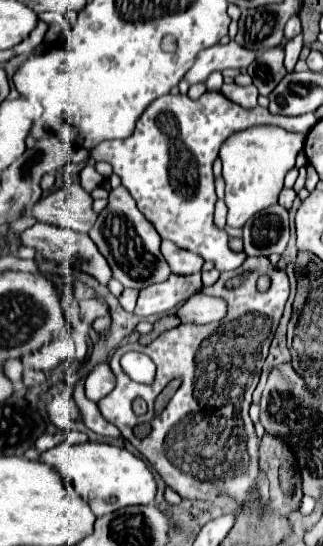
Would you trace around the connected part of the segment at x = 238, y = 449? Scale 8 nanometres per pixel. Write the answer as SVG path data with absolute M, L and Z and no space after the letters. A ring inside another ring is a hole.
M248 257L240 269L222 273L212 287L204 289L204 293L226 299L228 315L224 321L212 325L178 325L160 333L150 345L128 343L118 347L110 359L116 375L116 389L98 401L98 407L102 417L122 431L140 455L160 473L164 483L180 497L210 501L220 493L228 493L240 503L246 503L252 497L252 491L258 489L258 499L268 501L268 479L258 469L258 437L248 417L248 409L272 335L290 295L290 281L286 271L276 269L268 257ZM236 275L244 275L244 281L240 287L228 289L226 283ZM260 275L272 279L266 293L256 289ZM126 351L140 351L152 357L156 363L154 383L142 385L122 373L120 357ZM172 379L182 379L182 385L162 415L154 417L154 399ZM136 397L142 397L148 403L144 417L132 415L132 401ZM146 421L152 423L152 433L144 439L134 437L136 423Z

